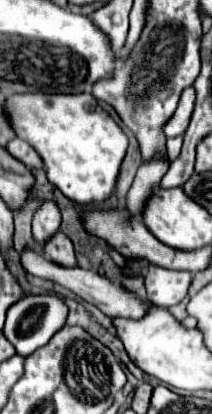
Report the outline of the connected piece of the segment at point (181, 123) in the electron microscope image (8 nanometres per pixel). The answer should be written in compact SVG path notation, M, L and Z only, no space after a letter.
M188 86L184 90L184 94L180 96L180 102L178 102L178 108L174 112L174 116L170 118L170 122L164 124L164 134L168 138L172 136L182 136L188 128L188 122L190 122L190 116L192 116L192 110L194 110L194 88Z

